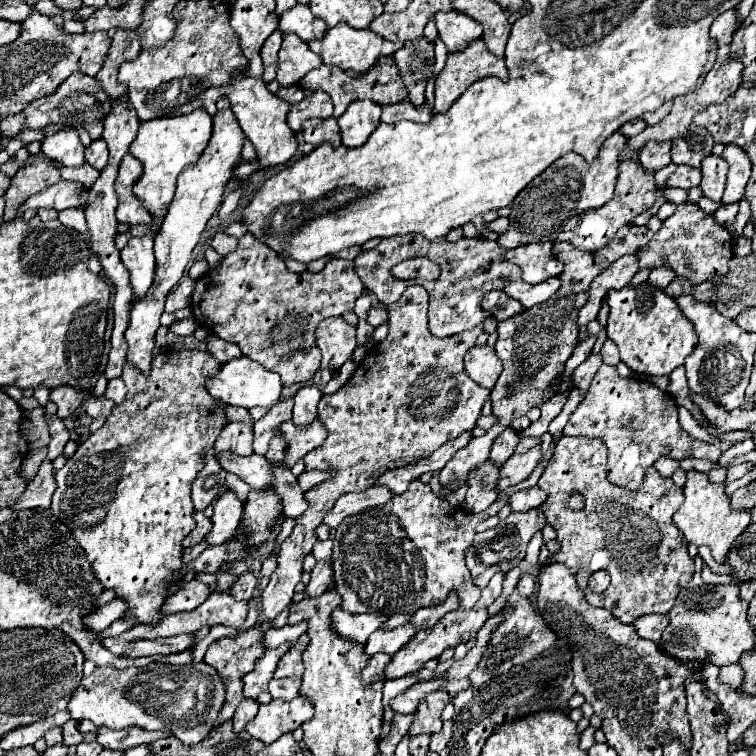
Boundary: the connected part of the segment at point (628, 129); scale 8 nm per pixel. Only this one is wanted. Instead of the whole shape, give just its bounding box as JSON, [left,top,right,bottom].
[619,118,647,138]

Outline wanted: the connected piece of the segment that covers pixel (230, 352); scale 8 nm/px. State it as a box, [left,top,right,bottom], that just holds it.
[205,332,241,364]

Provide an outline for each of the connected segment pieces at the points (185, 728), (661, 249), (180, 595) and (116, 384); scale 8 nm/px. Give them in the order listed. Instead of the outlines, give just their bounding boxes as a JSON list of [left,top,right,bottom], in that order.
[[69,662,225,744],[639,202,733,284],[163,580,211,614],[105,378,125,404]]

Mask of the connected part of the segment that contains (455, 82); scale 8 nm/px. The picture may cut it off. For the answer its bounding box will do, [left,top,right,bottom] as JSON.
[433,38,507,114]

